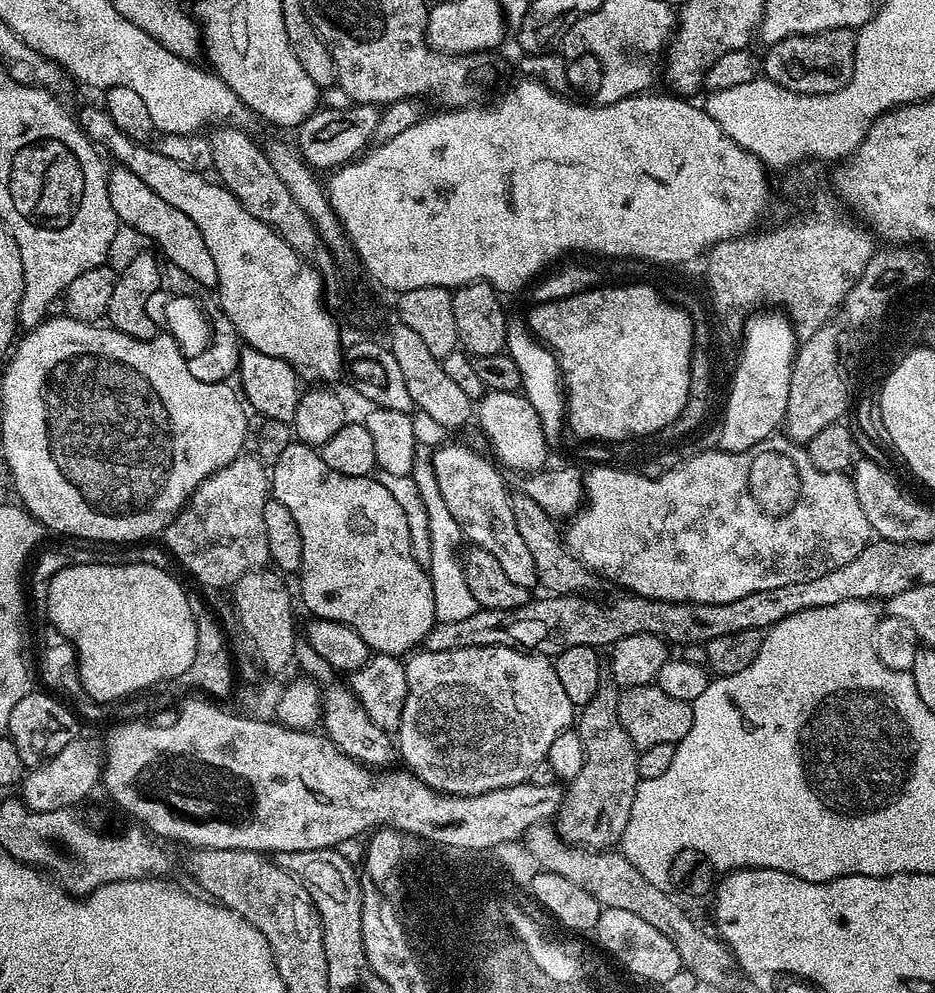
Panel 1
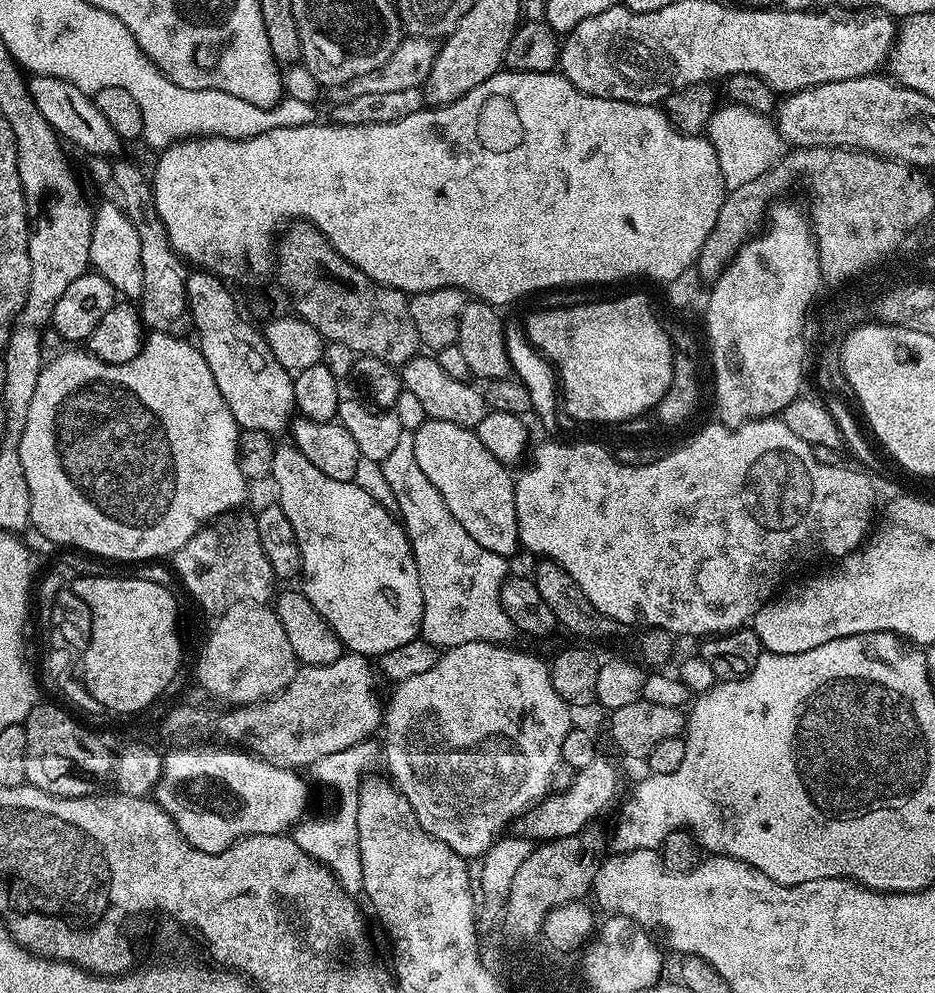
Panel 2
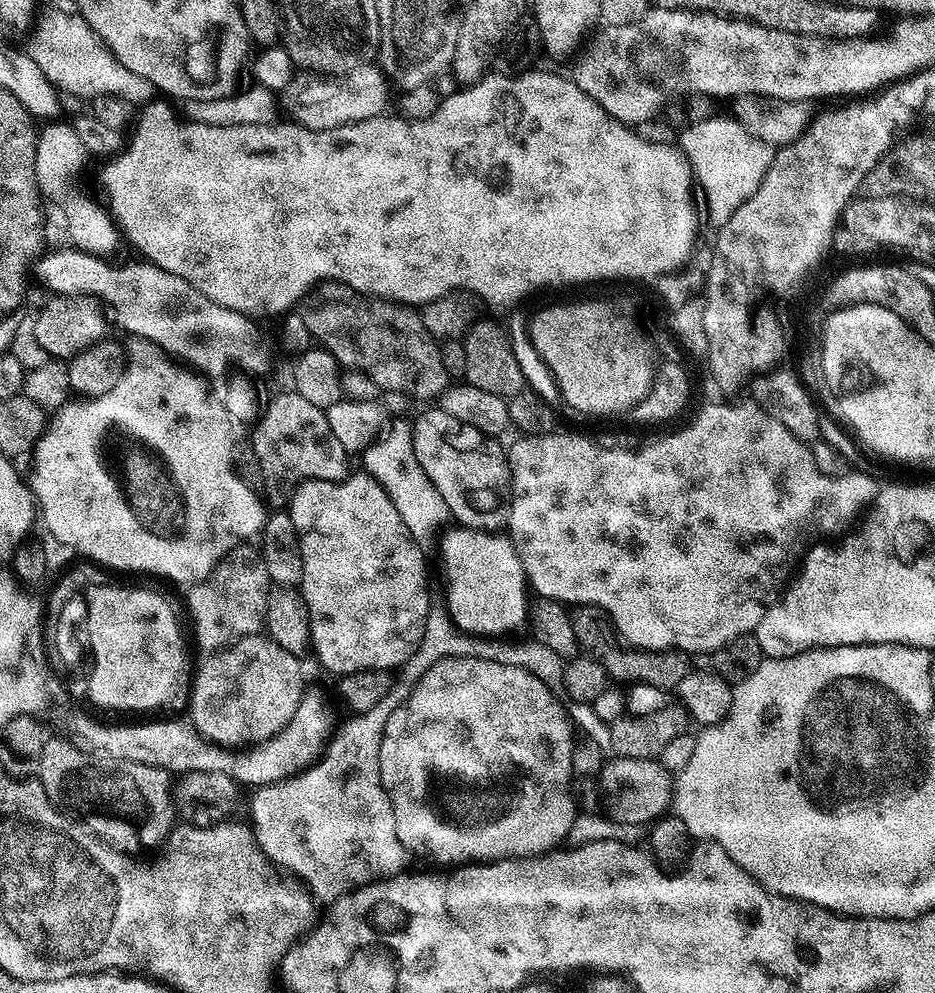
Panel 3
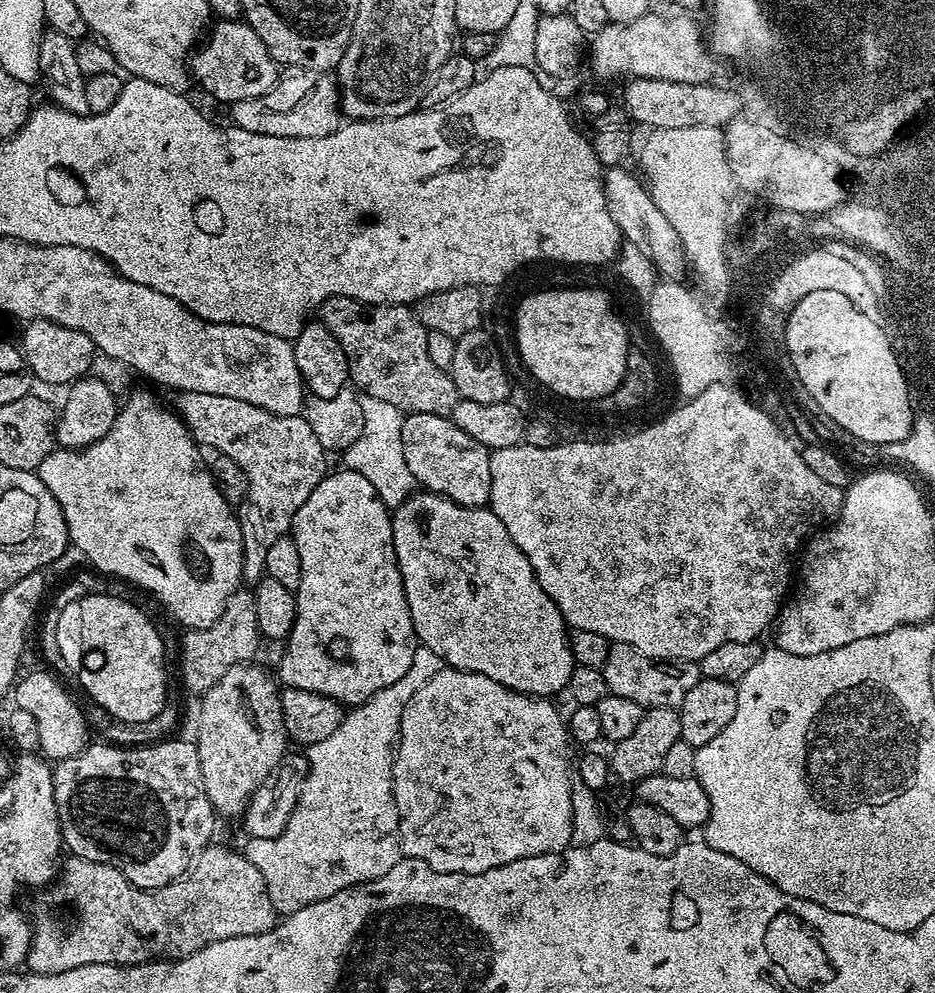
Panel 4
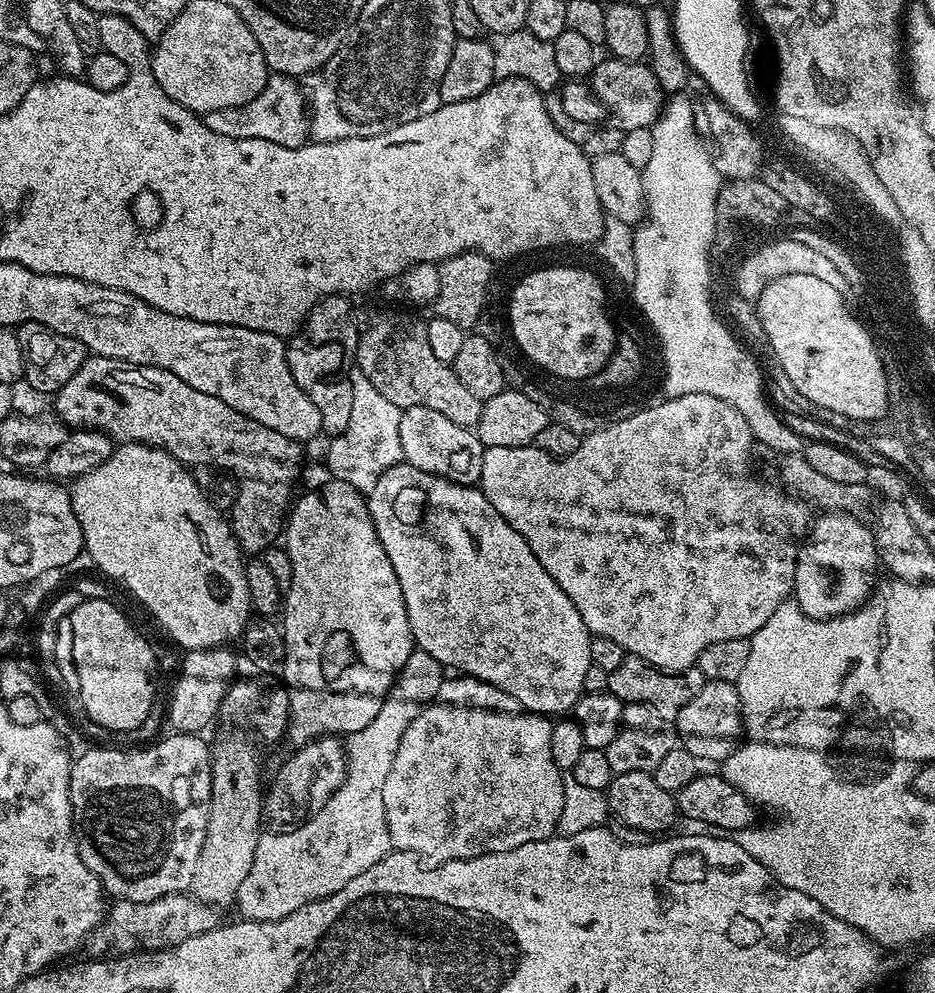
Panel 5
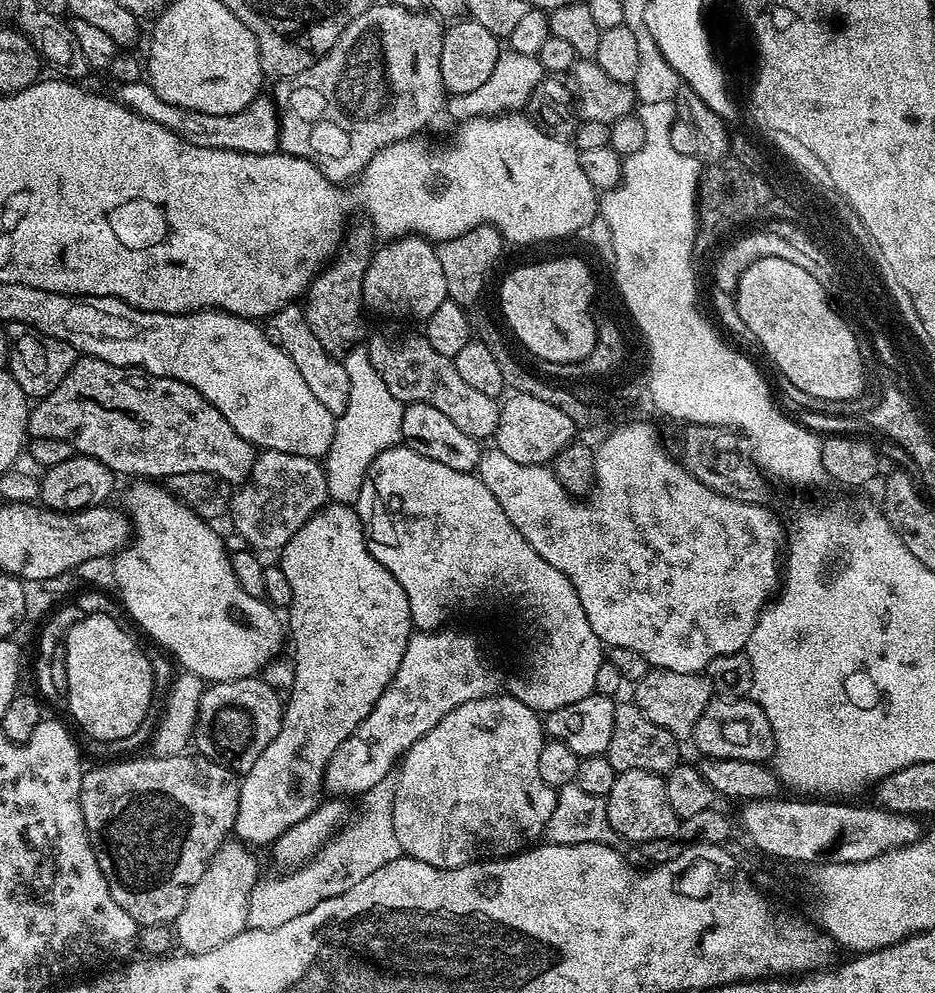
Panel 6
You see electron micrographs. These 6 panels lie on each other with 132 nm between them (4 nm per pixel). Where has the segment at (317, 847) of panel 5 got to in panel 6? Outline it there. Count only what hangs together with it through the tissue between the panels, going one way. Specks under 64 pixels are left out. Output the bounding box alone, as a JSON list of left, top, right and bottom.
[248,774,402,930]

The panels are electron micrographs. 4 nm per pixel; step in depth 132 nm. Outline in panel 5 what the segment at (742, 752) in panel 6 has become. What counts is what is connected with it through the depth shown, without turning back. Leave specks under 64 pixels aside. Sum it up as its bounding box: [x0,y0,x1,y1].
[674,680,744,761]

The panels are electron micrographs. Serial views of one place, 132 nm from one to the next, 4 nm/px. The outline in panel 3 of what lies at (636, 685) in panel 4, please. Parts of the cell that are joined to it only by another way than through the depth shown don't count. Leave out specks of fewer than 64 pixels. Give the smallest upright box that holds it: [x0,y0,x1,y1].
[570,604,690,690]

